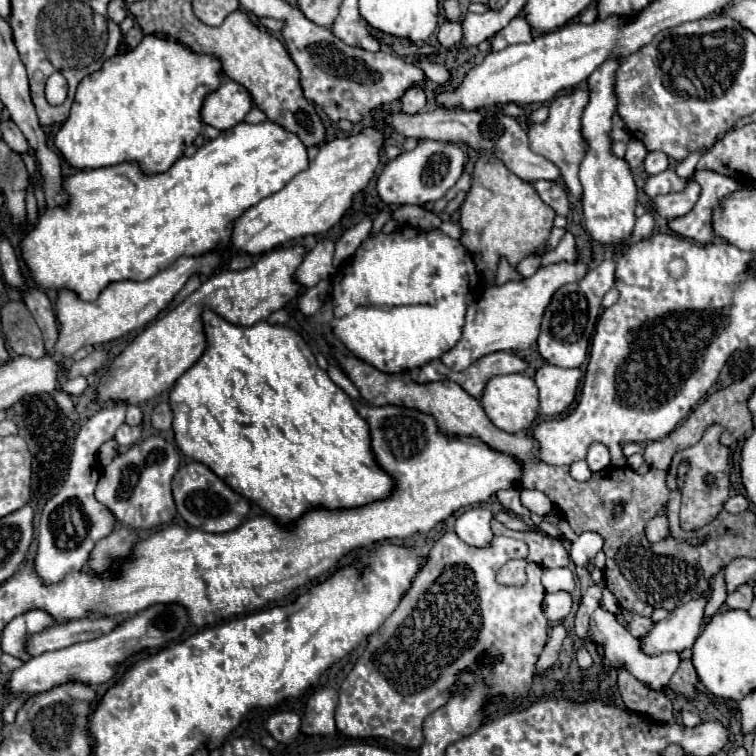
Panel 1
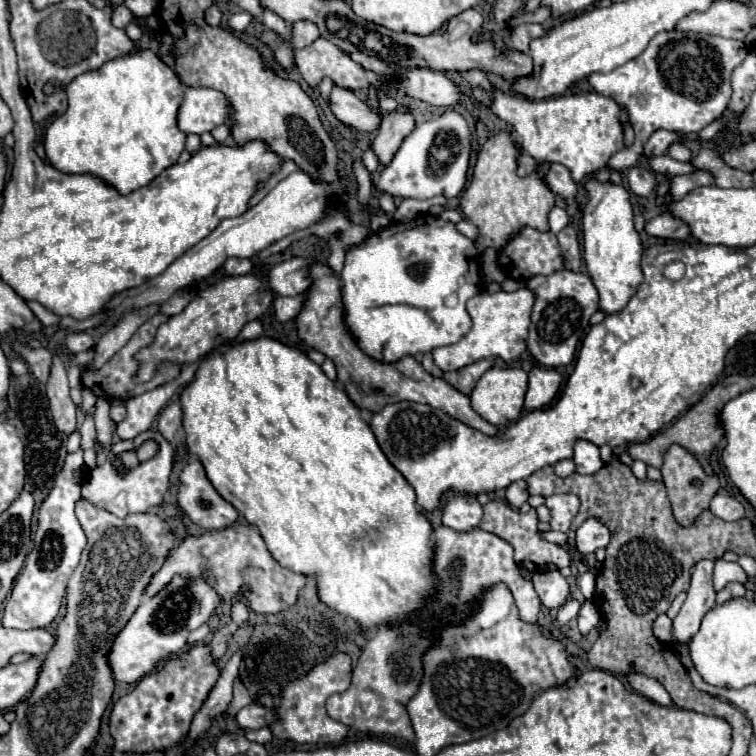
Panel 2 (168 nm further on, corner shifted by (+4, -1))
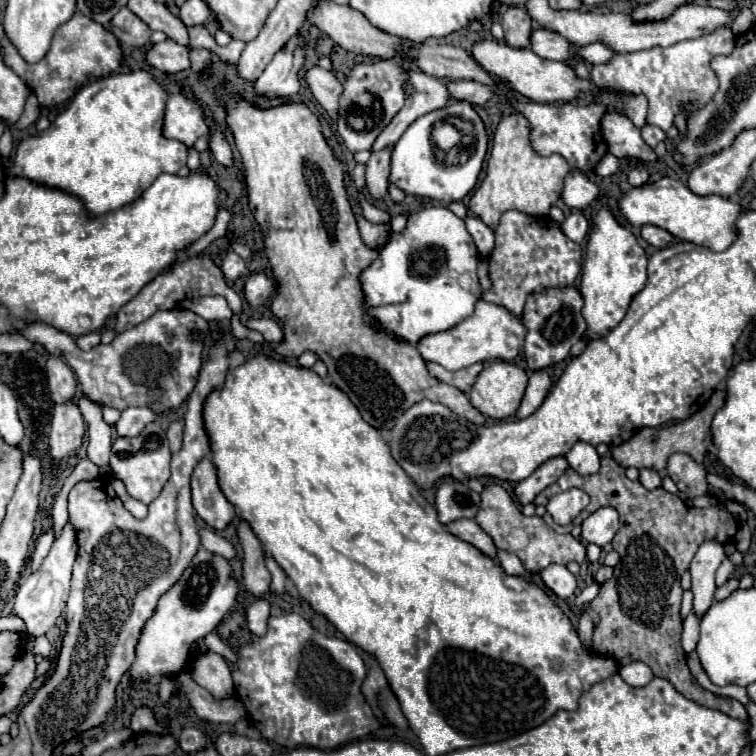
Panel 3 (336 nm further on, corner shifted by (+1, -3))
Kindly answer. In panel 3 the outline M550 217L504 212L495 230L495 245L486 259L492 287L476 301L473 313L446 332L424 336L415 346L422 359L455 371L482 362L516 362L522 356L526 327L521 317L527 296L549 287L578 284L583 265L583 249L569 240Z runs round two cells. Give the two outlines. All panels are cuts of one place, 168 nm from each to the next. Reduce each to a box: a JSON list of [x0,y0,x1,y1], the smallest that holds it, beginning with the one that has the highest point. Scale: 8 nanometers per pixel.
[[481,210,583,316],[415,300,526,371]]

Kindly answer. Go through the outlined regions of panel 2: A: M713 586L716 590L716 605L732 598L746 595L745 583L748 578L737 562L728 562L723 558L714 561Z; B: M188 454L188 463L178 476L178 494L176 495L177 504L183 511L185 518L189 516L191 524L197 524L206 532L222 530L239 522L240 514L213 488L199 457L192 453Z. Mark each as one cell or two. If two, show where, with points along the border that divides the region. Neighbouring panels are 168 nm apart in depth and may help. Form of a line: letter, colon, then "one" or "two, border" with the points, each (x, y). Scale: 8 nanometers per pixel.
A: two, border (744, 585), (738, 581), (731, 581), (716, 592)
B: one

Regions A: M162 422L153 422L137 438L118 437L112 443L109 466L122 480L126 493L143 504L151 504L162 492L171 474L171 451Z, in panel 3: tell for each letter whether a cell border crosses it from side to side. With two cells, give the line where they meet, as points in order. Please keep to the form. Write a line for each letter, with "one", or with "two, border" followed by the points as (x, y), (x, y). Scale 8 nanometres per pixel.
A: one

